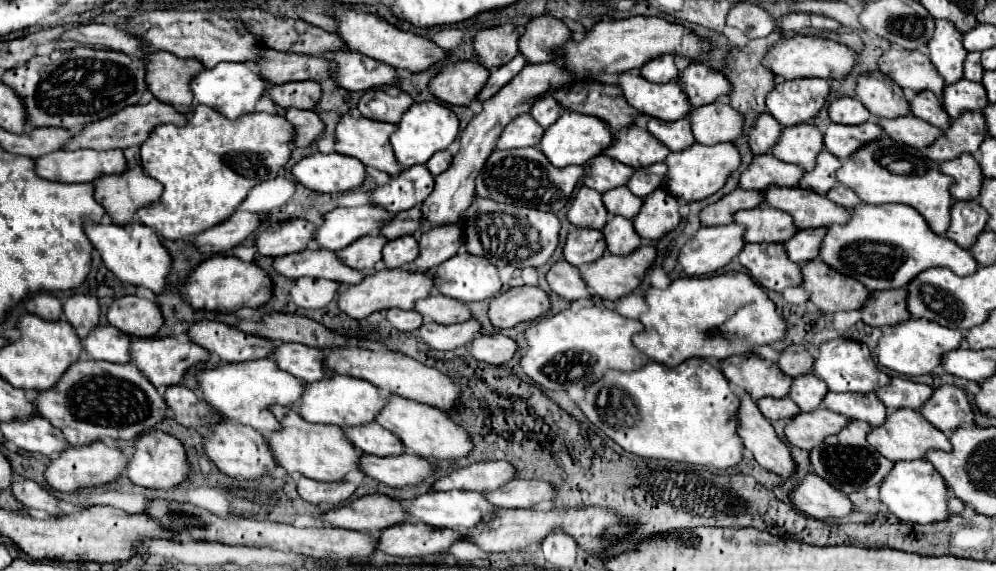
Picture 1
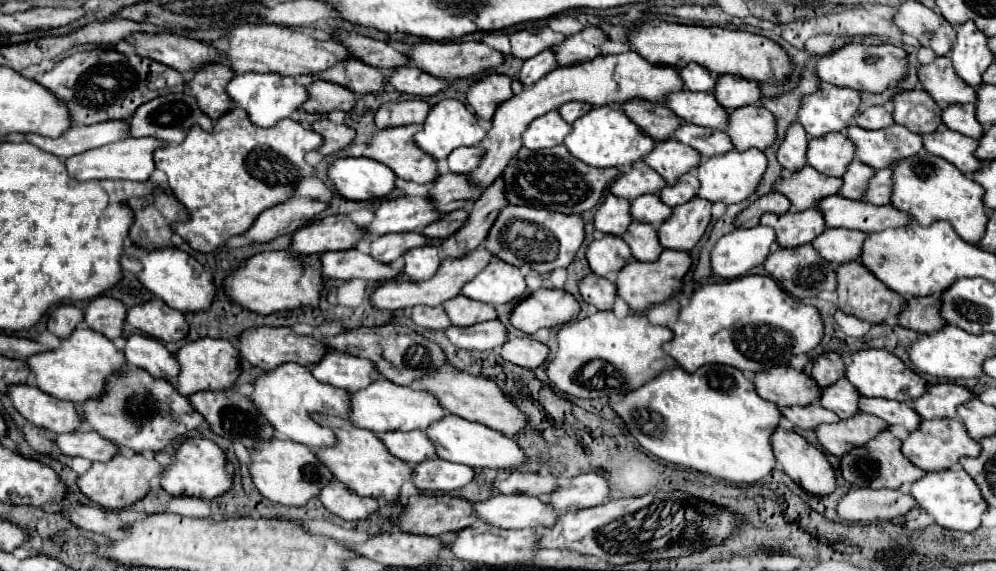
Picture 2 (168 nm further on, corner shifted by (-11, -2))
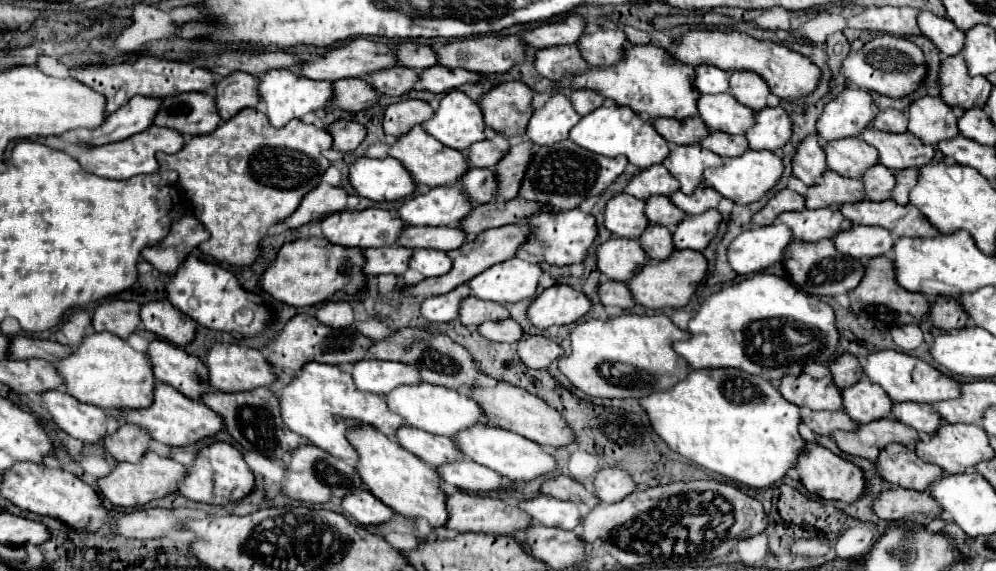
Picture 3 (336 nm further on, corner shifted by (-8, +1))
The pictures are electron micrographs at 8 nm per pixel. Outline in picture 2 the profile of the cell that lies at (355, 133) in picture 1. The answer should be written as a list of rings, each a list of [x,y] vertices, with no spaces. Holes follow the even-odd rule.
[[[421,125],[377,129],[363,155],[385,163],[397,177],[405,181],[429,185],[433,175],[437,175],[437,163],[413,147],[413,135],[417,129],[421,129]]]

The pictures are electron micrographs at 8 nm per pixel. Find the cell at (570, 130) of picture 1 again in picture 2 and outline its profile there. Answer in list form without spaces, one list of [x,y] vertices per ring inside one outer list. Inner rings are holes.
[[[593,107],[589,113],[579,117],[571,125],[571,133],[565,137],[565,147],[569,153],[591,165],[591,167],[617,167],[617,169],[629,169],[635,161],[643,159],[645,153],[653,149],[653,139],[645,135],[633,121],[629,121],[621,109],[617,107]]]

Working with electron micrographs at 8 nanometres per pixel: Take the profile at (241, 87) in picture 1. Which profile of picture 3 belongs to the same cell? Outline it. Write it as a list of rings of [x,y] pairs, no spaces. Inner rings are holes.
[[[270,70],[260,78],[260,96],[266,104],[266,116],[278,128],[286,126],[294,118],[302,118],[308,112],[332,106],[334,82],[330,80],[310,80],[298,72],[290,70]]]

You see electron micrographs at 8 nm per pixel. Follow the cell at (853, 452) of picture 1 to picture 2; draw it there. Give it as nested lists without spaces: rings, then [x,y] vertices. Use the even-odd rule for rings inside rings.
[[[889,429],[877,433],[873,439],[869,439],[861,447],[853,447],[839,459],[841,475],[847,483],[857,487],[867,487],[867,489],[897,489],[903,483],[913,483],[923,475],[919,467],[913,467],[903,455],[901,455],[901,441],[891,435]],[[857,465],[857,469],[855,469]]]

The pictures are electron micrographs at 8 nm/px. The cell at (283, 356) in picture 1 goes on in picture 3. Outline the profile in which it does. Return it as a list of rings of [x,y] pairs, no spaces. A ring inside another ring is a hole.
[[[366,358],[350,366],[354,382],[360,390],[388,394],[402,384],[420,384],[420,372],[414,364]]]

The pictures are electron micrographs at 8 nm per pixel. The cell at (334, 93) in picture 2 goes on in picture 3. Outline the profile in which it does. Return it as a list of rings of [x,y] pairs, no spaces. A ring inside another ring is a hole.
[[[362,78],[336,80],[334,86],[336,86],[334,106],[342,108],[346,112],[366,110],[366,108],[374,106],[376,100],[380,98],[380,94],[374,92],[374,88],[366,80],[362,80]]]

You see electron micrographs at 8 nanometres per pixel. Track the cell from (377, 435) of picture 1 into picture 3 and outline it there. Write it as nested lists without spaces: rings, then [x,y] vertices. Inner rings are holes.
[[[404,426],[398,430],[398,440],[402,448],[410,450],[412,454],[416,454],[418,458],[422,458],[426,464],[434,468],[440,468],[464,456],[452,438],[430,434],[426,430],[418,430],[410,426]]]

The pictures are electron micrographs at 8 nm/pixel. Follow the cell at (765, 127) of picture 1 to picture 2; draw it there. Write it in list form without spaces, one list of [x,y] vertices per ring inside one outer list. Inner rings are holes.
[[[791,123],[783,143],[777,149],[777,161],[787,171],[797,171],[805,165],[805,147],[807,147],[807,133],[799,123]]]

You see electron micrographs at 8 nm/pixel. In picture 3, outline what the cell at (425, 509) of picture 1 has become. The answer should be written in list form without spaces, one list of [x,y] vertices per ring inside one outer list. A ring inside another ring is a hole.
[[[538,496],[532,500],[522,500],[518,506],[534,520],[534,524],[562,530],[576,530],[582,524],[582,516],[574,502],[564,502],[552,496]]]

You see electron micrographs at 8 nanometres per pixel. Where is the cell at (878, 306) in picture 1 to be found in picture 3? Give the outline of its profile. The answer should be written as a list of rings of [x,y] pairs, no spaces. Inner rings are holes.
[[[936,298],[930,310],[930,320],[940,330],[960,330],[968,326],[968,314],[956,298]]]

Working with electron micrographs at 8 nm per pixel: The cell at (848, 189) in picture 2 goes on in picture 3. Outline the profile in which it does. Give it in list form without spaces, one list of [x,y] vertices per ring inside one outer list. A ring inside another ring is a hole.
[[[876,164],[874,168],[870,168],[864,176],[864,192],[868,196],[868,200],[890,200],[892,198],[892,190],[896,186],[896,178],[894,172],[888,170],[882,164]]]

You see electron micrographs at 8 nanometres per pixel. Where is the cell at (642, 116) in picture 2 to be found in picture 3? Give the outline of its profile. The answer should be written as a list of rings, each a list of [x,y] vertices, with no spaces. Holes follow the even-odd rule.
[[[656,118],[654,128],[674,146],[686,146],[696,144],[706,134],[710,134],[710,128],[704,124],[702,118],[686,118],[686,120],[674,120],[674,118]]]

